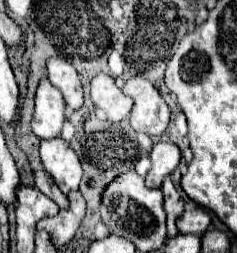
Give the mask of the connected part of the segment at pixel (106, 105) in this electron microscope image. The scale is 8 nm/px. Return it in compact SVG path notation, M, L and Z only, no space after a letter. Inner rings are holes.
M97 74L91 80L91 98L93 98L93 104L99 110L103 110L111 122L129 118L133 100L121 92L121 88L115 84L115 80L111 76ZM119 102L123 102L123 104L119 104ZM119 106L125 108L125 118L119 118Z

